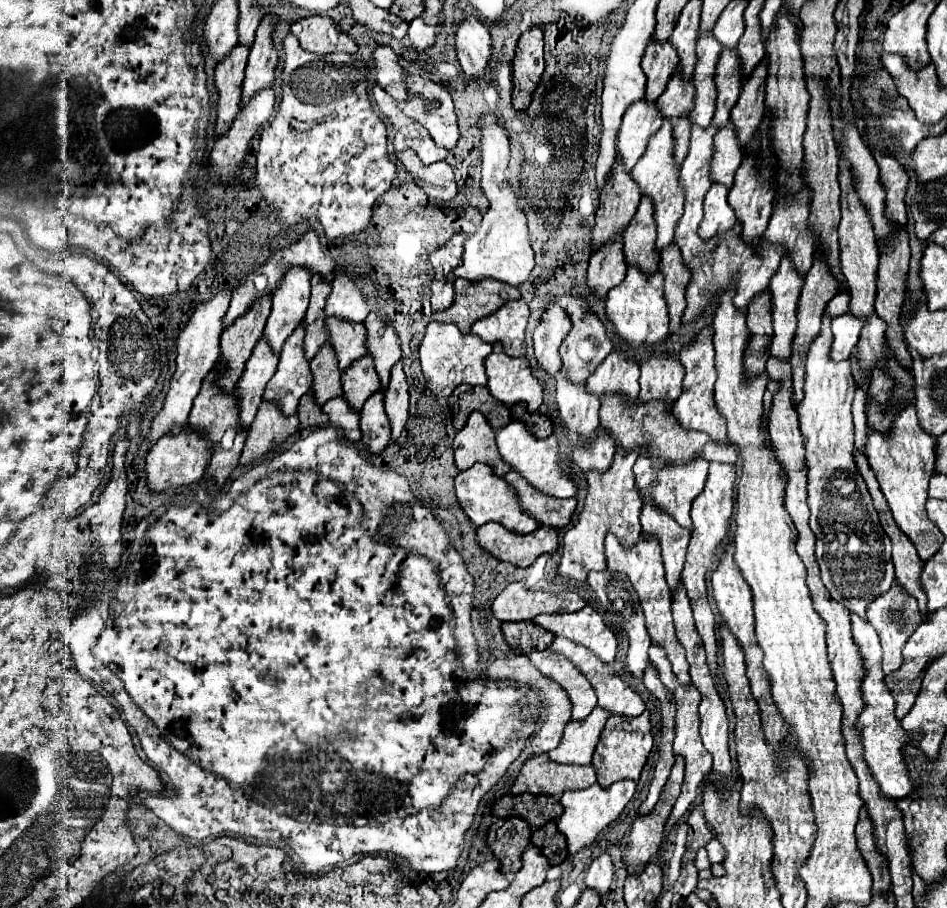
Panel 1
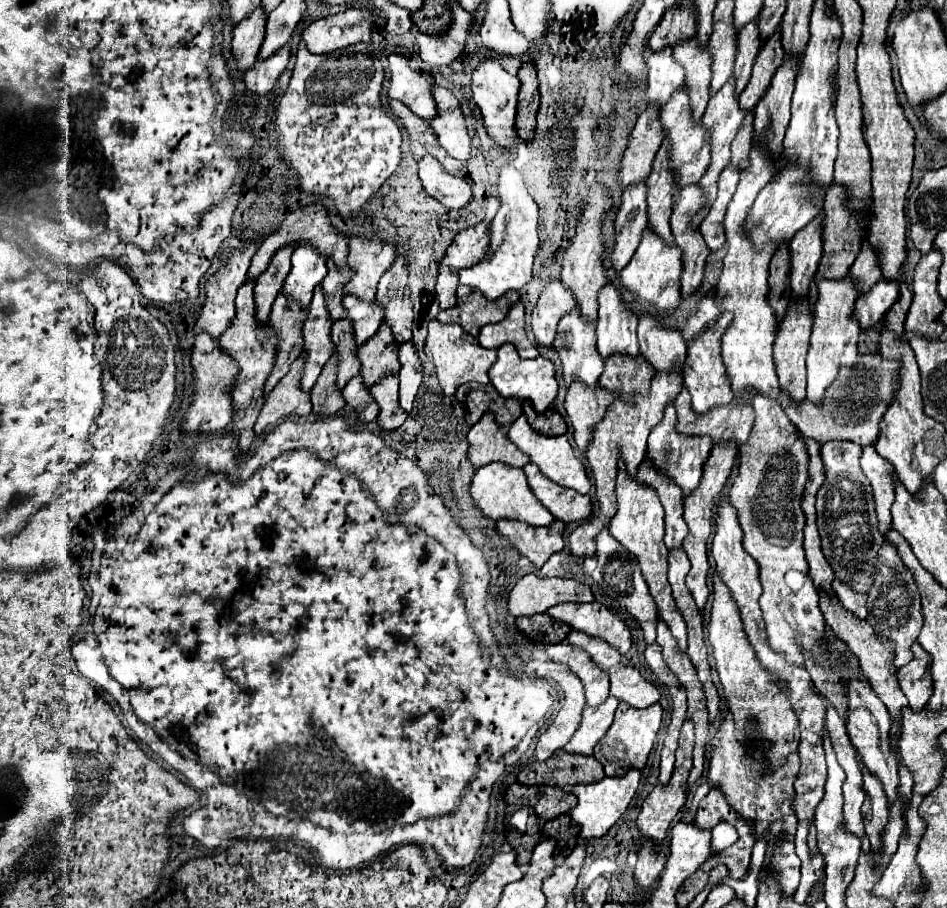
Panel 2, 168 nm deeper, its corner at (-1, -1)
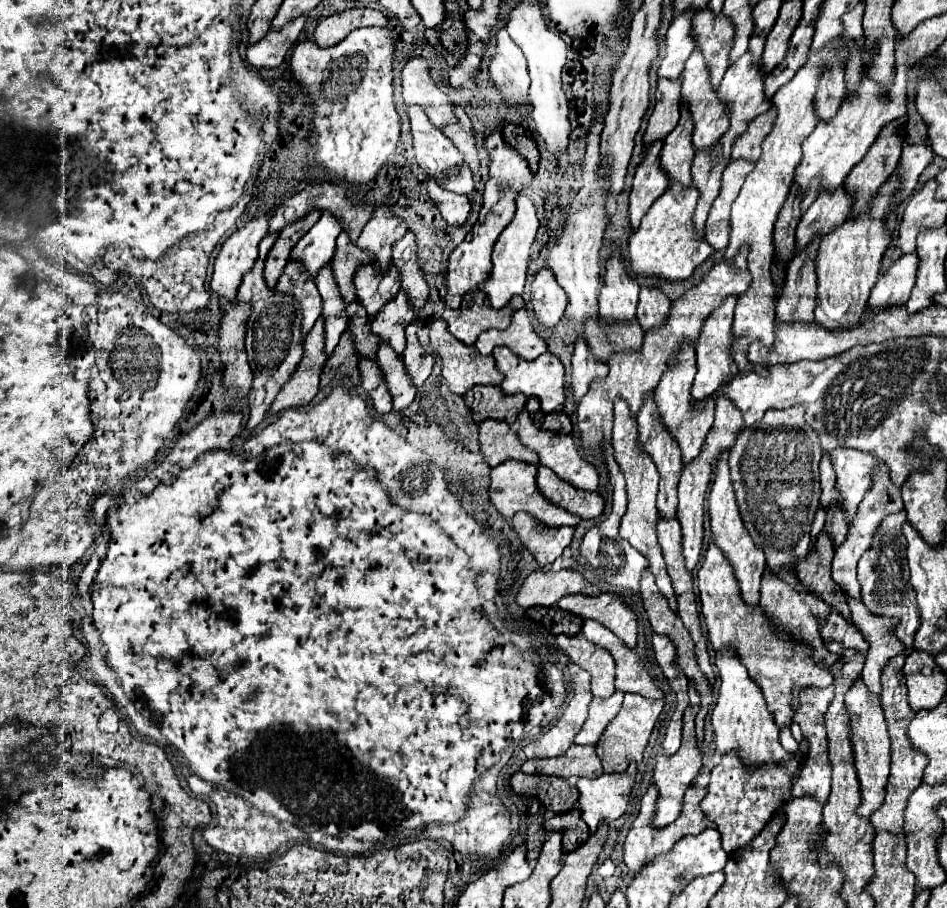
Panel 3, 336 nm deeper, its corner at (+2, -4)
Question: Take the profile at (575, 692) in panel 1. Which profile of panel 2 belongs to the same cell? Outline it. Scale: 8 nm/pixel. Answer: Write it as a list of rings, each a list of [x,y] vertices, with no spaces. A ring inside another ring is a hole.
[[[559,642],[559,644],[549,644],[545,648],[545,652],[549,654],[549,658],[553,662],[567,664],[581,678],[581,682],[585,684],[587,706],[599,706],[607,700],[609,676],[587,656],[585,650],[575,648],[567,642]]]

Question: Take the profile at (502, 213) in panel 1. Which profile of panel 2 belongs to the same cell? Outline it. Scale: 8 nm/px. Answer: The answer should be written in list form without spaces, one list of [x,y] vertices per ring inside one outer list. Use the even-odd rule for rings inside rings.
[[[507,164],[501,168],[499,176],[499,200],[501,208],[497,216],[491,222],[491,246],[487,250],[487,256],[481,264],[473,268],[461,270],[461,284],[477,288],[485,294],[487,300],[497,300],[507,290],[521,290],[531,280],[531,268],[533,268],[533,256],[539,244],[537,238],[537,204],[529,196],[521,174]]]

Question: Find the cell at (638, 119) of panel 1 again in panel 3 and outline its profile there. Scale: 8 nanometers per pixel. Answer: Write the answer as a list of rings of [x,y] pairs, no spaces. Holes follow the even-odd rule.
[[[692,11],[674,17],[664,39],[664,59],[656,71],[660,79],[678,79],[688,55],[694,51],[696,45],[694,39],[690,37],[692,17],[694,17]]]

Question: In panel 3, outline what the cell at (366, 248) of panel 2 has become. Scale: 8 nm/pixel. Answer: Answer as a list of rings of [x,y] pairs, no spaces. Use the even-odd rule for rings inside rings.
[[[380,205],[372,219],[362,229],[356,245],[368,253],[374,253],[376,269],[390,265],[390,255],[394,243],[406,235],[406,225],[396,219],[384,205]]]

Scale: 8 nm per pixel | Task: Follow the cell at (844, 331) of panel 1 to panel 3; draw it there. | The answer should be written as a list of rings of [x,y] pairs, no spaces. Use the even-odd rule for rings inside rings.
[[[916,253],[902,255],[874,285],[868,305],[872,309],[888,309],[896,305],[904,305],[910,297],[916,279],[918,257]]]

